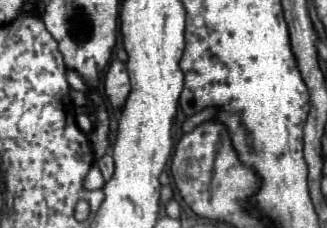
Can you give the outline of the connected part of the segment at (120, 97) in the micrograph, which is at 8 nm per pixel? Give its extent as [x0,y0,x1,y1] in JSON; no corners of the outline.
[104,61,130,107]

